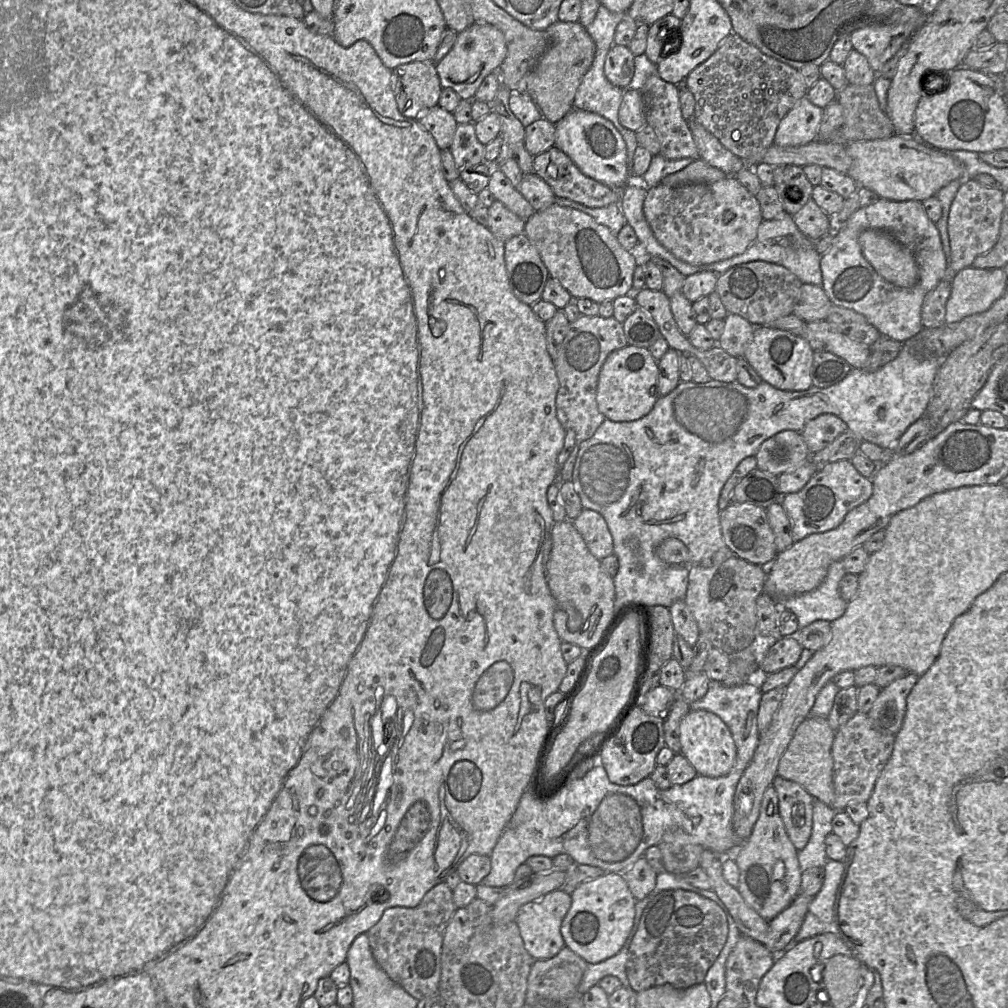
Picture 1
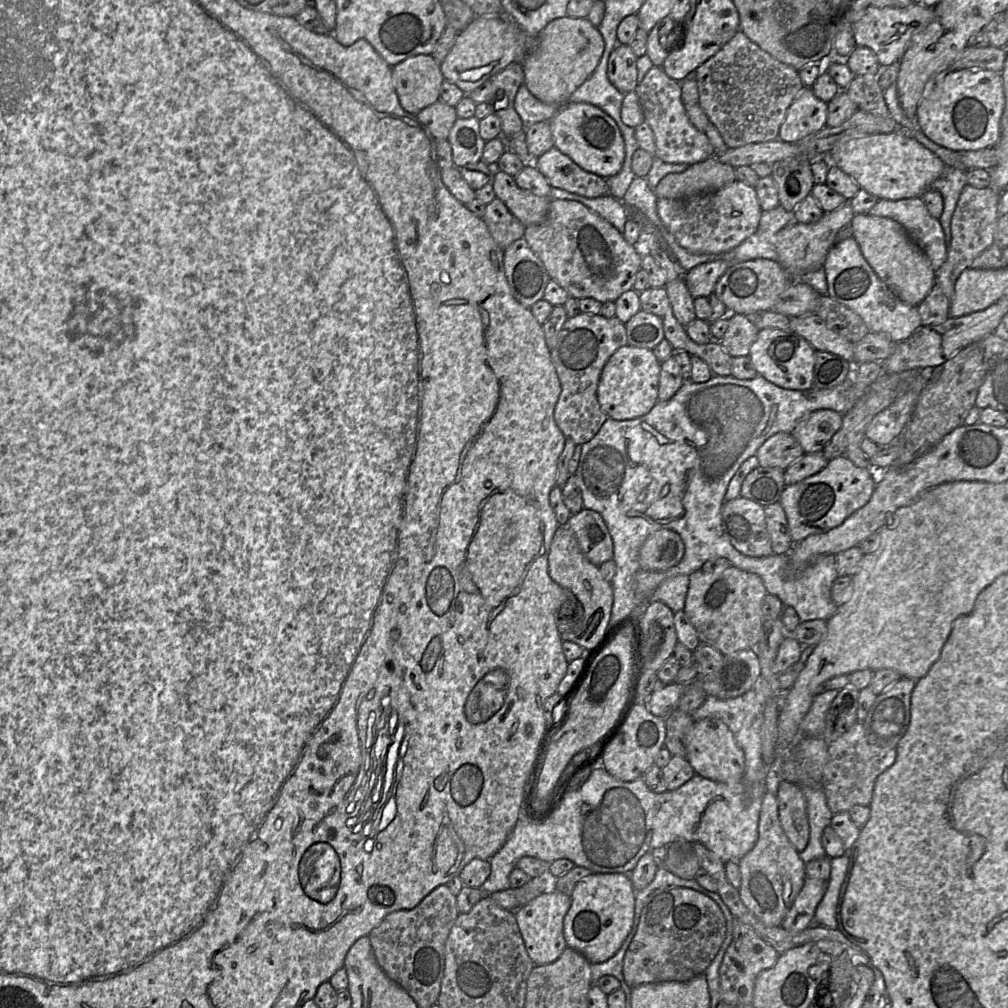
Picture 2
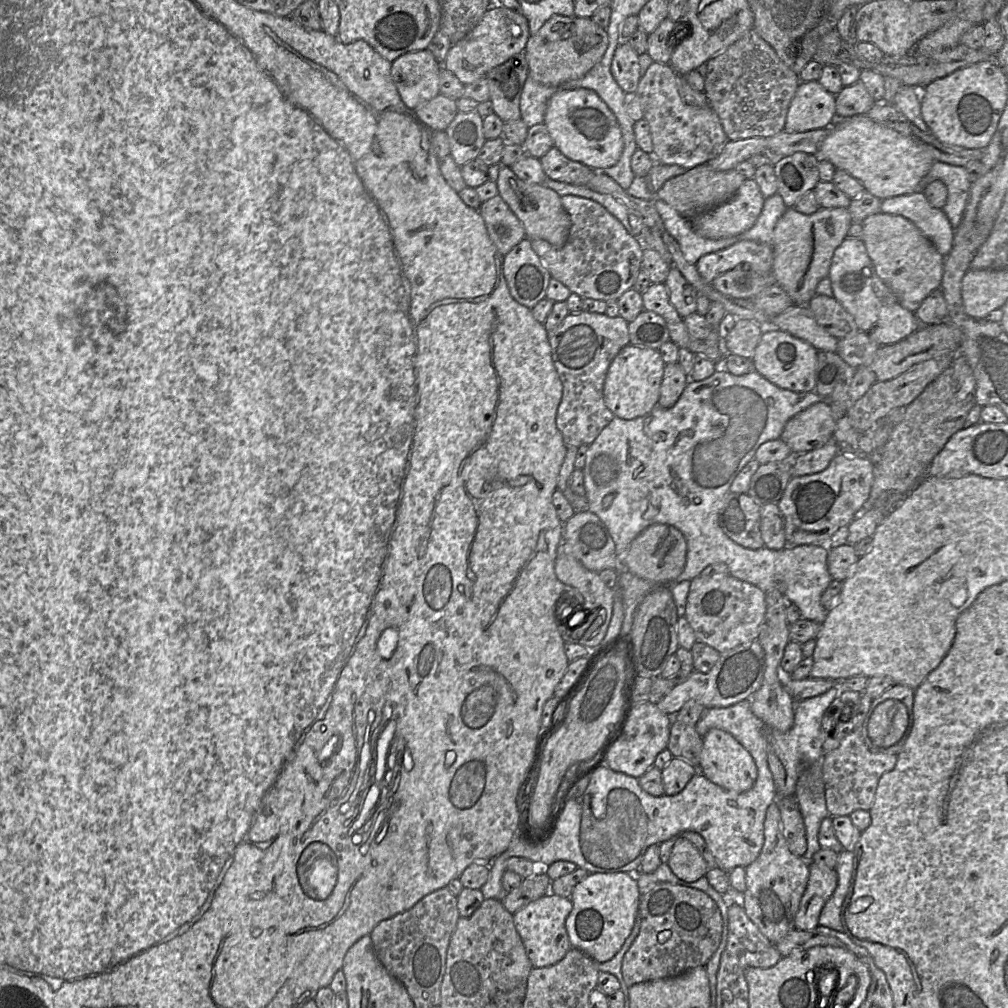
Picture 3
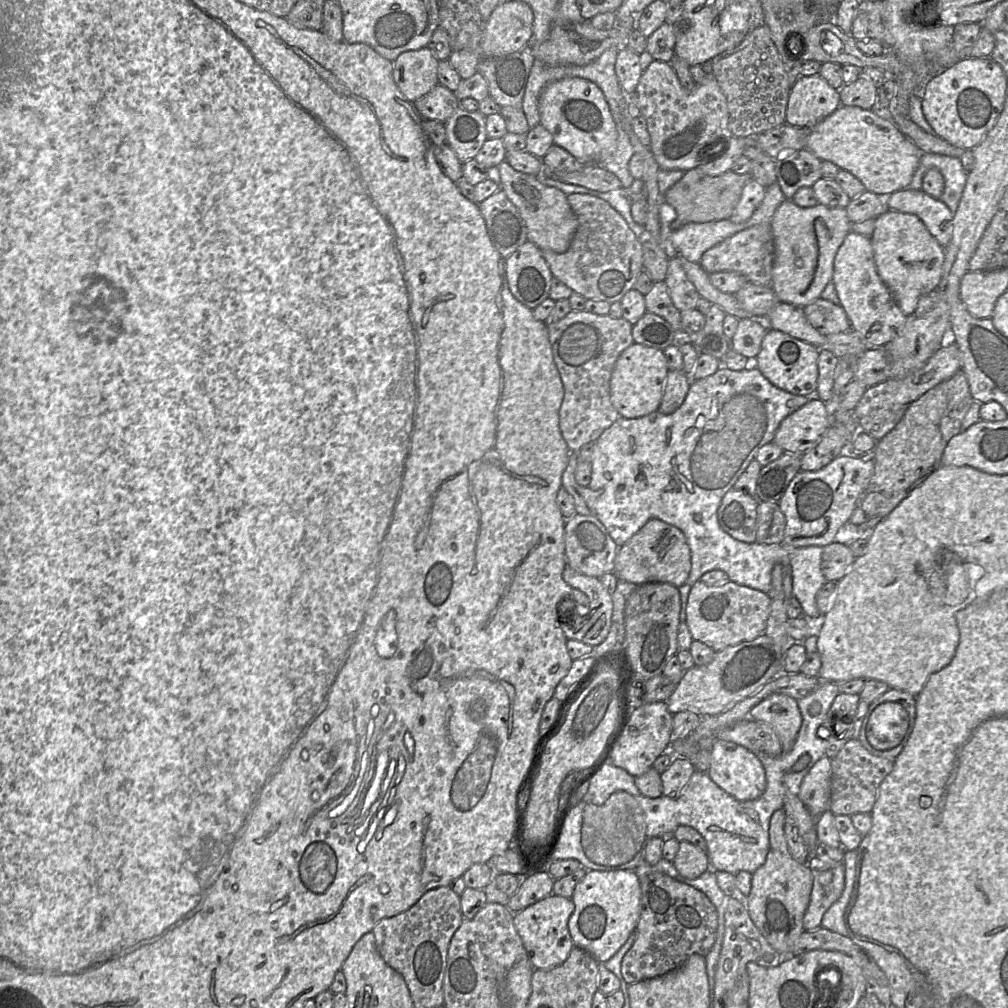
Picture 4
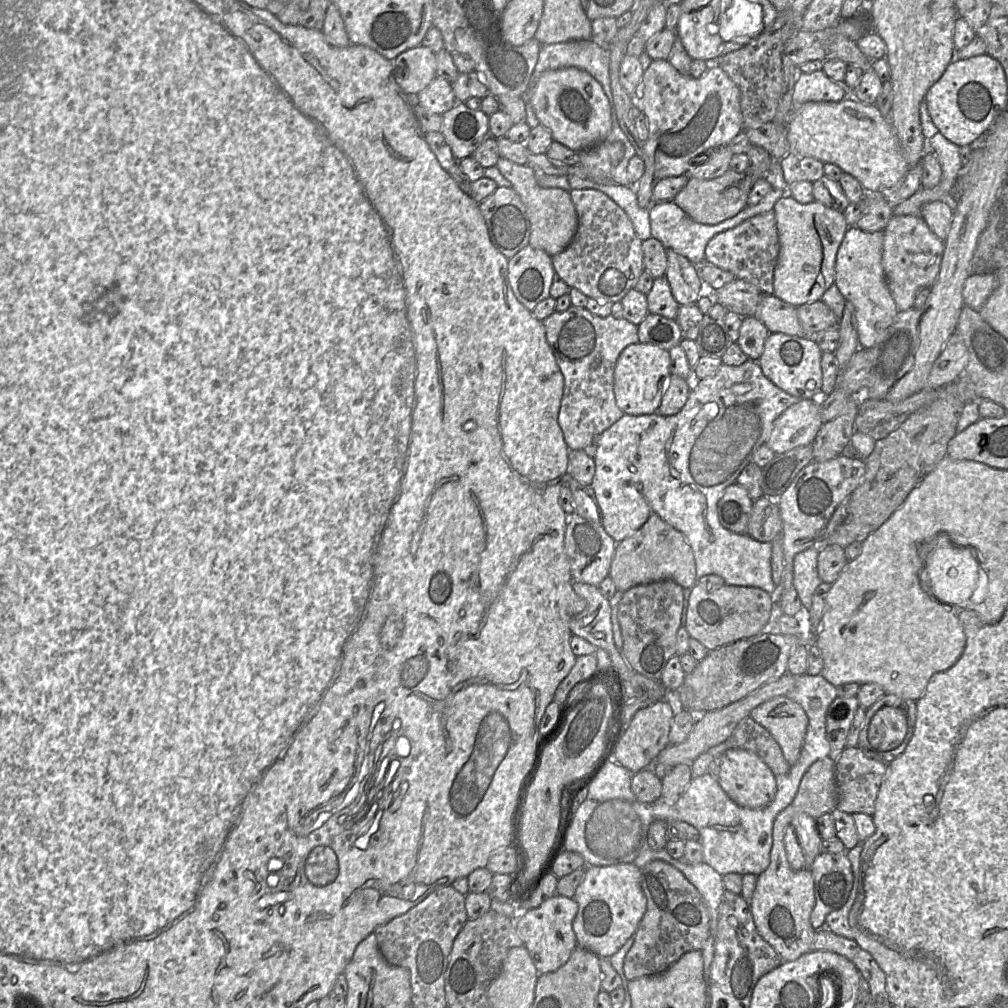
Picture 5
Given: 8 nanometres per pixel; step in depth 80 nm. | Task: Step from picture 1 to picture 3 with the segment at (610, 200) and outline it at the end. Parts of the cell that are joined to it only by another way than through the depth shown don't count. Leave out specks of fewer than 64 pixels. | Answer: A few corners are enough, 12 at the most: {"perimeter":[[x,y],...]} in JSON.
{"perimeter":[[554,146],[539,161],[549,179],[586,186],[593,169]]}

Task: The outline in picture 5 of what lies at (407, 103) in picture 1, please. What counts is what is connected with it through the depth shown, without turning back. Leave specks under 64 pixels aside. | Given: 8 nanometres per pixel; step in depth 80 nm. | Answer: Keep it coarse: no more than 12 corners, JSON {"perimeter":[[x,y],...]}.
{"perimeter":[[418,45],[393,60],[403,92],[436,77],[436,53]]}

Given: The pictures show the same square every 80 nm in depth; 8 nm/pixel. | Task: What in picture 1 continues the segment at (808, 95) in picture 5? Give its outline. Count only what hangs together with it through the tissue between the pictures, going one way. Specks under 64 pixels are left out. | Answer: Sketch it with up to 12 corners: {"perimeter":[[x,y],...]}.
{"perimeter":[[802,97],[780,121],[774,144],[817,139],[823,109]]}

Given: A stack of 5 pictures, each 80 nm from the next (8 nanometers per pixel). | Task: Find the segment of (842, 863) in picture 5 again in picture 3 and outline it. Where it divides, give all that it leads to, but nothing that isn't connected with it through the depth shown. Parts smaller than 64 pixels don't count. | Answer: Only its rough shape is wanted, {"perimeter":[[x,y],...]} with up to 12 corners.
{"perimeter":[[808,861],[809,877],[795,915],[796,930],[819,925],[837,887],[837,872]]}

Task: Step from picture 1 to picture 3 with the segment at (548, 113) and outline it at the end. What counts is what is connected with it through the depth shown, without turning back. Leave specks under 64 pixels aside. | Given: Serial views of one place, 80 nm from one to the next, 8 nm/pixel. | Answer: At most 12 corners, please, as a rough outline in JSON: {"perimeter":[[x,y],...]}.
{"perimeter":[[554,15],[524,49],[528,76],[556,86],[603,57],[606,30]]}

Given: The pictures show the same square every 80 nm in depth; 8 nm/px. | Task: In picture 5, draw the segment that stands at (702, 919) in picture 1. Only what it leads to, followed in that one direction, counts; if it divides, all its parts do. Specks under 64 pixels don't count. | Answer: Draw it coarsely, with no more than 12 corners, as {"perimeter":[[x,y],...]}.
{"perimeter":[[681,871],[641,872],[647,906],[624,959],[629,981],[665,972],[709,936]]}

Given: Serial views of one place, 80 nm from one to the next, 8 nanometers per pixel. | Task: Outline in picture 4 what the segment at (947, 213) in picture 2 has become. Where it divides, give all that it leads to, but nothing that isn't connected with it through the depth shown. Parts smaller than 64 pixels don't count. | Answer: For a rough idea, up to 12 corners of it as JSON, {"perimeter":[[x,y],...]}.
{"perimeter":[[923,152],[907,188],[922,190],[931,168],[943,175],[940,199],[954,215],[968,173],[959,158]]}

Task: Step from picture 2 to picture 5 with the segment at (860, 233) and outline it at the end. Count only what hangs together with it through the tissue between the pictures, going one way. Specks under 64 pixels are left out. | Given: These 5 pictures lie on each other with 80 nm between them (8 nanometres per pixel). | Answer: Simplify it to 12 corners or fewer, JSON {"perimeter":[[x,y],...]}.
{"perimeter":[[893,215],[882,266],[899,311],[935,283],[944,254],[919,215]]}

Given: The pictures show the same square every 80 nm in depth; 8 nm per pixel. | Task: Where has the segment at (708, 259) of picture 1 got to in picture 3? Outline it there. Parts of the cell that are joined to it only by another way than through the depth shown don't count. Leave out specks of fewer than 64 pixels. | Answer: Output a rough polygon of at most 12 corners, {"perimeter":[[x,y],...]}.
{"perimeter":[[753,178],[732,199],[691,220],[704,238],[752,228],[764,197]]}

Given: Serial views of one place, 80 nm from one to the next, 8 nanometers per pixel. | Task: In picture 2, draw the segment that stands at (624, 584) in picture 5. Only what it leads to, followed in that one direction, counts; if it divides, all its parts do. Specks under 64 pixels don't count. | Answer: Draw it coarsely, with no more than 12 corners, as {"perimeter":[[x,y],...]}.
{"perimeter":[[660,529],[639,551],[643,571],[665,571],[685,553],[678,533]]}

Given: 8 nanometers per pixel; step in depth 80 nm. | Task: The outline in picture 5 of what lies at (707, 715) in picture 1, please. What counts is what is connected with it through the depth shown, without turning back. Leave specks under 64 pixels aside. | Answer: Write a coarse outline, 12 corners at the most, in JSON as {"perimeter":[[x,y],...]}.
{"perimeter":[[751,751],[719,758],[718,784],[759,809],[775,798],[772,770]]}

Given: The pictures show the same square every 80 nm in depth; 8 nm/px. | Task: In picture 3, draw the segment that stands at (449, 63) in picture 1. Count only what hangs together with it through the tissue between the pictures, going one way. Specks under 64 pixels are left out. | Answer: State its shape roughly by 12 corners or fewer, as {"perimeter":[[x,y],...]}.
{"perimeter":[[493,4],[443,67],[471,84],[523,52],[525,16]]}

